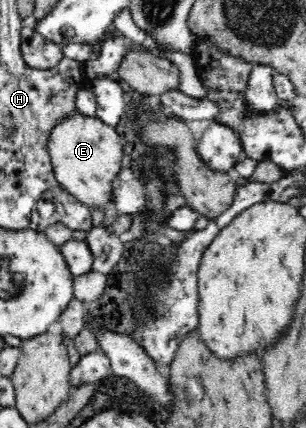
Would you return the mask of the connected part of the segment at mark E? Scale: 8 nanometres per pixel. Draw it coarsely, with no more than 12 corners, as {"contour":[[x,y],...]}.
{"contour":[[76,112],[47,142],[56,182],[91,211],[113,206],[116,129]]}

